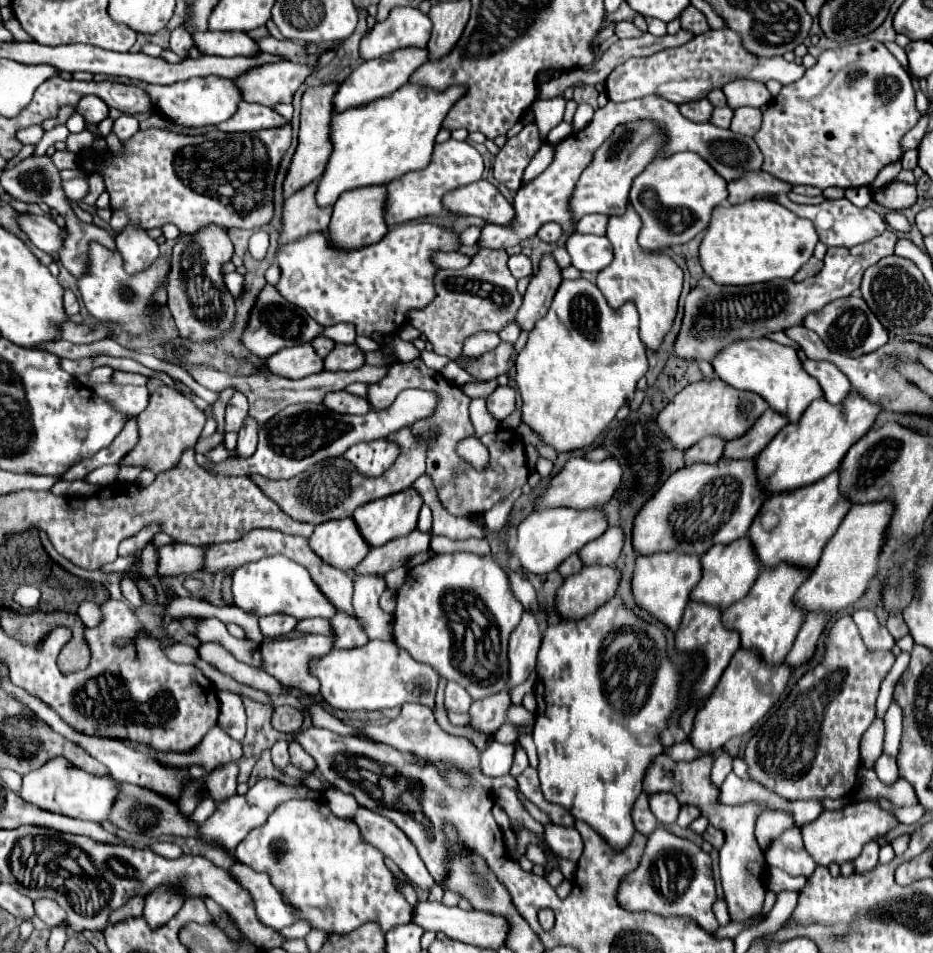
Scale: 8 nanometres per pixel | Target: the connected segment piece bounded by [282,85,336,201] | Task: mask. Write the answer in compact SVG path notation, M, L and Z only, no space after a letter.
M320 85L312 87L304 93L302 97L302 119L300 119L300 135L298 135L298 149L292 157L292 163L288 167L288 173L284 177L284 189L282 189L282 199L286 201L290 195L294 195L298 189L306 187L312 181L318 181L324 173L326 161L330 157L330 119L332 119L332 99L336 93L336 85Z

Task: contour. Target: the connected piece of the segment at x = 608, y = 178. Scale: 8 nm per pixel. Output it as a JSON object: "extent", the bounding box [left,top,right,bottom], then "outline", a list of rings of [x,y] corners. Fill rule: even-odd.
{"extent":[570,121,666,219],"outline":[[[650,121],[618,125],[618,129],[614,129],[614,133],[598,147],[576,185],[574,197],[570,201],[574,219],[580,219],[588,213],[622,215],[626,211],[632,179],[642,173],[642,169],[656,157],[658,149],[662,149],[662,141],[666,141],[666,137],[662,137],[662,129],[658,129],[658,125],[650,125]]]}

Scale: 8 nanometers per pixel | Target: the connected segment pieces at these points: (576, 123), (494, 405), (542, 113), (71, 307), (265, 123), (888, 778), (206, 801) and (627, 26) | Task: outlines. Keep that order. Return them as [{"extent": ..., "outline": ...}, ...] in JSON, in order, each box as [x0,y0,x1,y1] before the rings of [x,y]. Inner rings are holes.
[{"extent":[572,103,594,131],"outline":[[[580,103],[576,109],[576,115],[574,115],[574,121],[572,121],[572,129],[574,131],[584,129],[592,121],[592,115],[594,115],[594,109],[588,103]]]},{"extent":[486,387,516,421],"outline":[[[498,387],[486,401],[488,401],[488,411],[498,421],[504,421],[508,415],[516,411],[516,393],[512,387]]]},{"extent":[534,97,566,143],"outline":[[[556,97],[556,99],[550,99],[550,101],[538,101],[538,103],[534,105],[536,125],[538,125],[538,131],[540,131],[542,143],[546,141],[548,131],[554,129],[554,127],[562,121],[564,105],[566,105],[564,97]]]},{"extent":[64,289,78,317],"outline":[[[66,289],[64,291],[64,309],[66,309],[66,315],[68,317],[72,317],[74,313],[78,313],[78,297],[70,291],[70,289]]]},{"extent":[218,103,286,131],"outline":[[[244,103],[238,105],[238,113],[234,113],[234,117],[230,117],[228,121],[224,121],[222,125],[218,125],[220,131],[258,131],[258,129],[266,129],[266,127],[278,127],[284,125],[286,119],[282,115],[278,115],[274,109],[270,107],[262,107],[258,103]]]},{"extent":[874,753,898,783],"outline":[[[882,753],[876,763],[874,763],[874,771],[878,775],[878,779],[882,783],[894,783],[898,779],[898,765],[896,765],[896,759],[892,759],[890,755]]]},{"extent":[192,797,216,823],"outline":[[[204,797],[204,799],[198,803],[198,807],[194,809],[192,817],[194,817],[194,821],[202,823],[202,821],[206,821],[206,817],[210,817],[210,813],[214,813],[214,809],[216,809],[216,803],[214,803],[210,797]]]},{"extent":[616,21,644,39],"outline":[[[622,21],[622,23],[616,23],[616,35],[618,35],[620,39],[630,39],[630,37],[642,37],[644,33],[642,33],[634,23]]]}]

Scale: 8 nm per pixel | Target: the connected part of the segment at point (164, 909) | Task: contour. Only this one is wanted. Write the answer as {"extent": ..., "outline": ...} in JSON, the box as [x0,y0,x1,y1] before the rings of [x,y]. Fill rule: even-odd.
{"extent":[144,889,182,929],"outline":[[[156,889],[146,897],[146,907],[144,907],[144,917],[152,929],[158,925],[168,923],[178,909],[182,907],[182,897],[178,893],[170,893],[170,889]]]}

